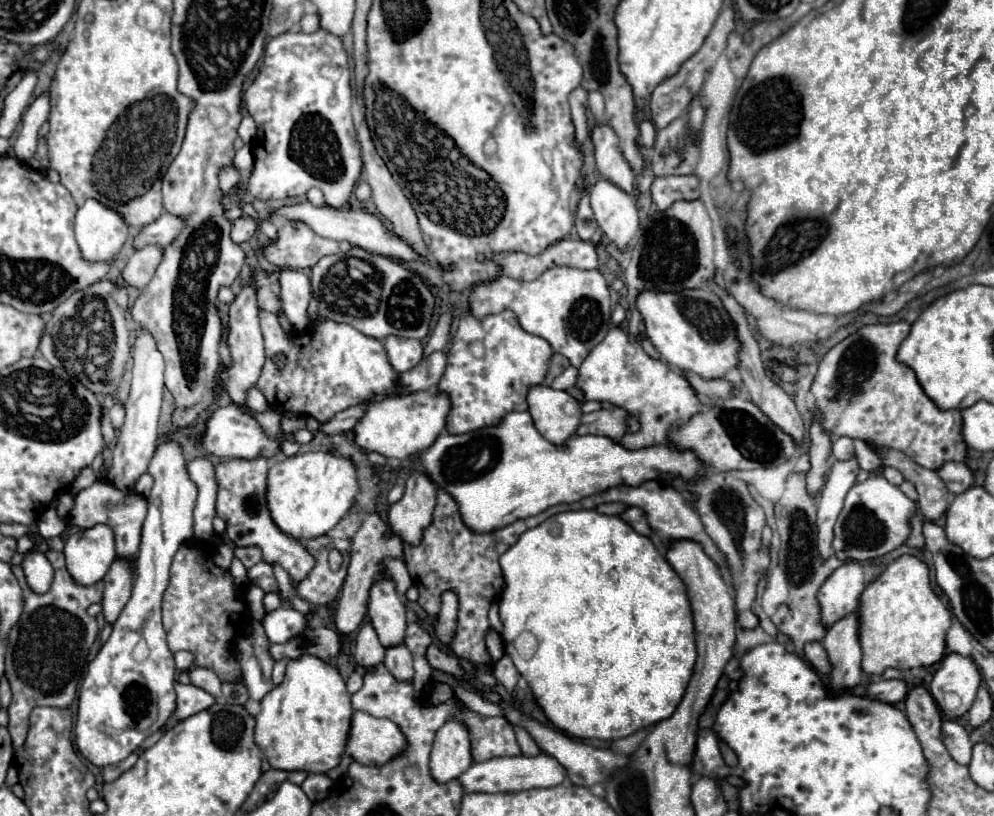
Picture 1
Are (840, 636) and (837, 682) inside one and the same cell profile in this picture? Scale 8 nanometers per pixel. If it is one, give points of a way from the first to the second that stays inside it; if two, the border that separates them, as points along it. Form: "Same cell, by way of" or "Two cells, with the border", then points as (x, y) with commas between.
Same cell, by way of (847, 658)

